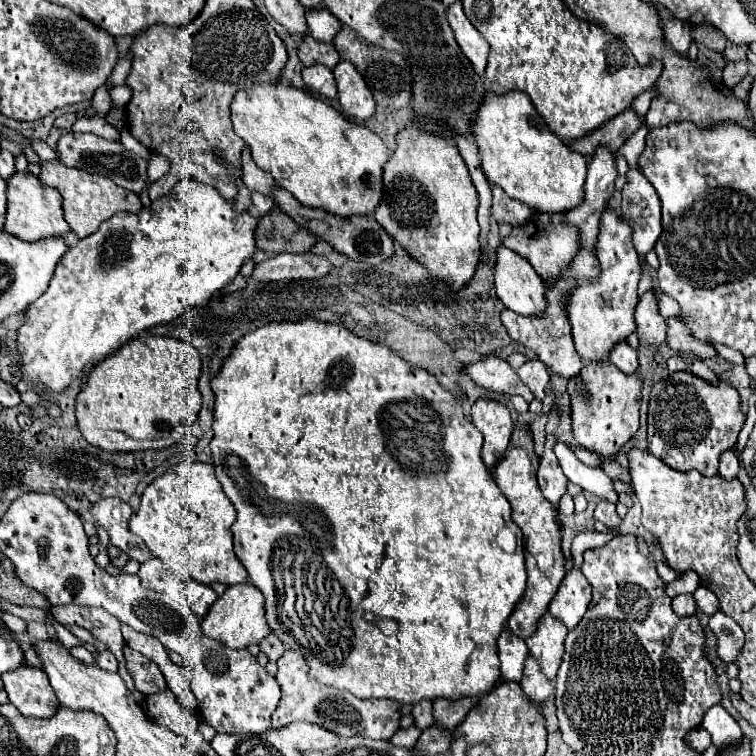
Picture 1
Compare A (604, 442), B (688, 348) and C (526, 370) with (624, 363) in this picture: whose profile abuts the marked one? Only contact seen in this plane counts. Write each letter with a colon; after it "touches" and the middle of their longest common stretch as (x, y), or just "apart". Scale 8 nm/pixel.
A: touches (619, 369)
B: apart
C: apart

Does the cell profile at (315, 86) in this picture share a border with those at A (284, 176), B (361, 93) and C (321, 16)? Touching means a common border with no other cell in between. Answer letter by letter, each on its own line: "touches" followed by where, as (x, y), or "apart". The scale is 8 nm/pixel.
A: touches (315, 95)
B: touches (335, 84)
C: apart

